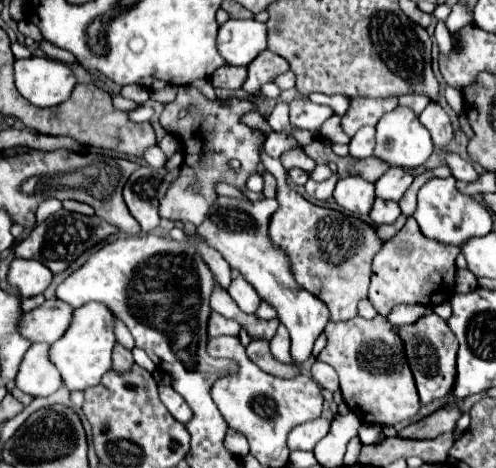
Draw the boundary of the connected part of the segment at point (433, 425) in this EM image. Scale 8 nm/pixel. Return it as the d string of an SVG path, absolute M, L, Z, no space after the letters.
M446 404L444 408L432 412L430 416L402 428L398 434L406 438L434 438L444 432L454 432L458 418L462 416L462 410L456 404Z

